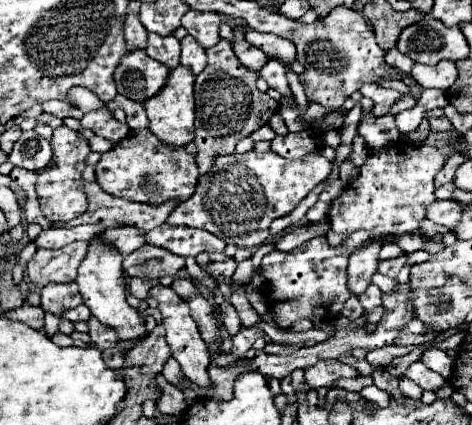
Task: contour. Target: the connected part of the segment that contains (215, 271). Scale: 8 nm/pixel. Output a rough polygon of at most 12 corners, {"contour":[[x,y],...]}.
{"contour":[[225,257],[213,269],[207,269],[217,281],[231,279],[237,261]]}

